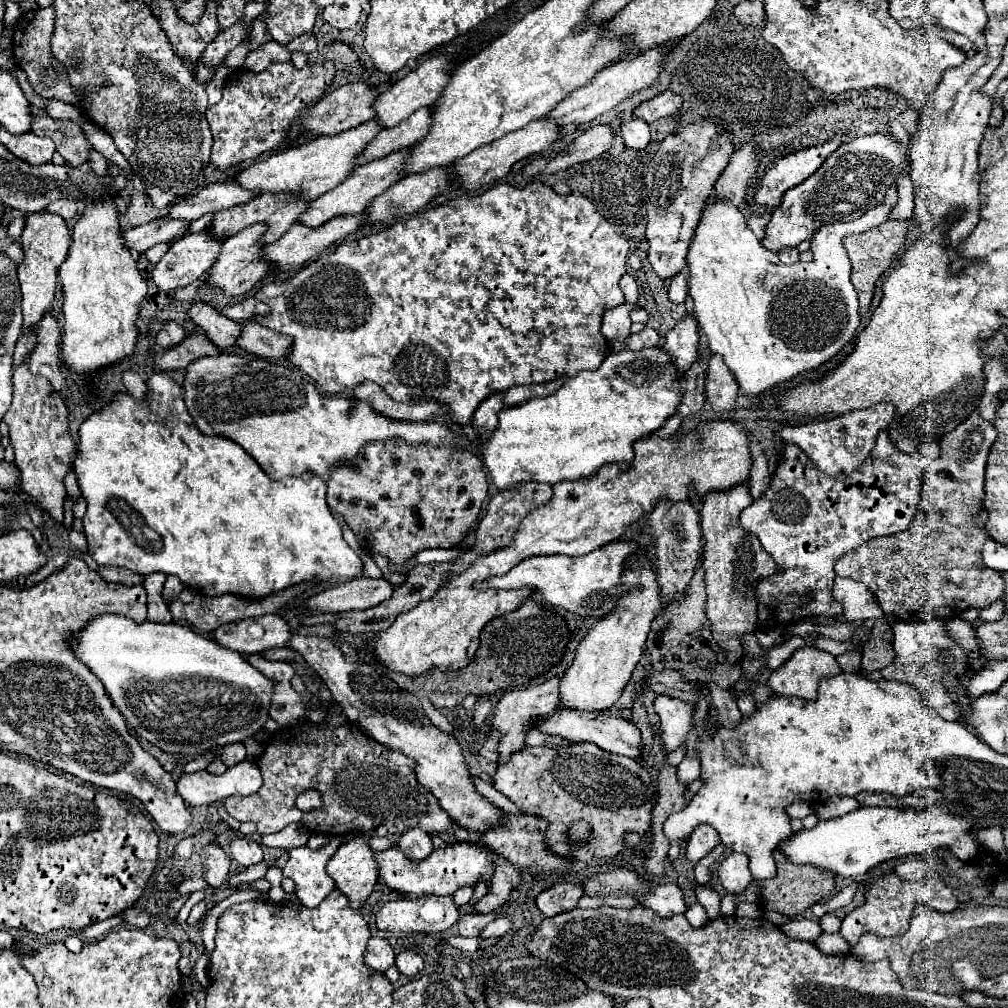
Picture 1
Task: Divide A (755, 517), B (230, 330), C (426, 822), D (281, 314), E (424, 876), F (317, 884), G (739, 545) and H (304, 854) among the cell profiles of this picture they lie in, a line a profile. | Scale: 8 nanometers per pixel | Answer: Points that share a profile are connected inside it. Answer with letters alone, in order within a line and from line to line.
A
B
C
D
E
F H
G

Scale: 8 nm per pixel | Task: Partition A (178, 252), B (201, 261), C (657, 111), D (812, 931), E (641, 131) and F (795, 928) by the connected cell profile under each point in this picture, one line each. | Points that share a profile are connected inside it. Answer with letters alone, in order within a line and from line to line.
A B
C
D F
E

